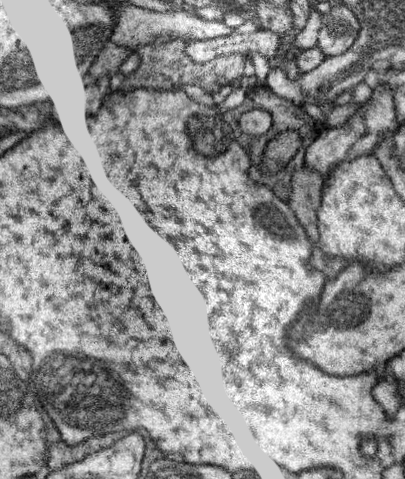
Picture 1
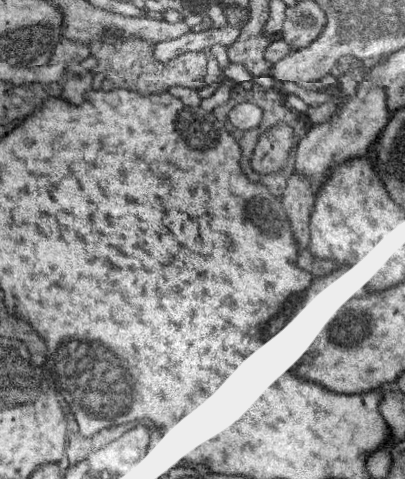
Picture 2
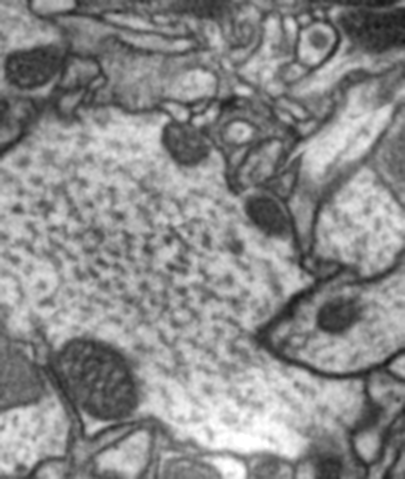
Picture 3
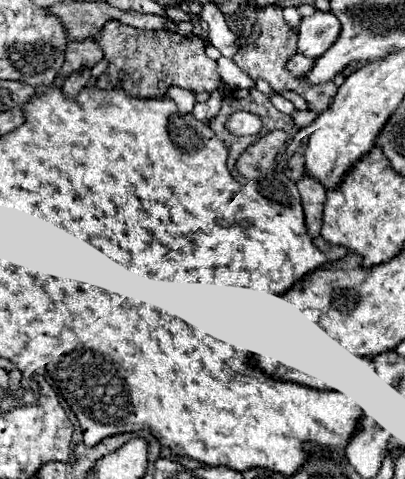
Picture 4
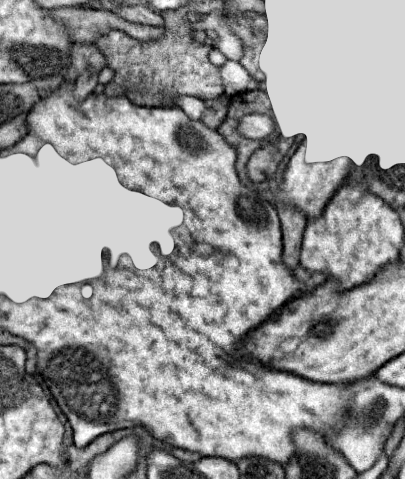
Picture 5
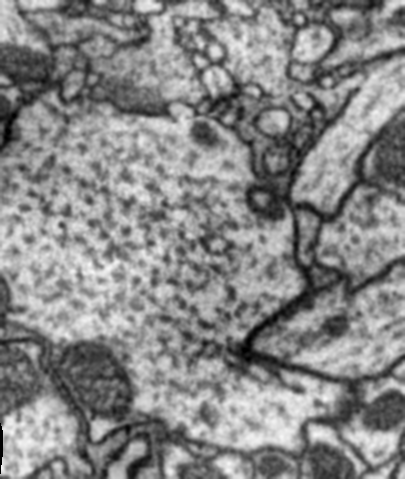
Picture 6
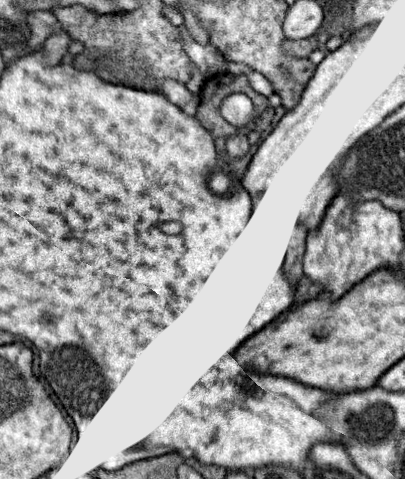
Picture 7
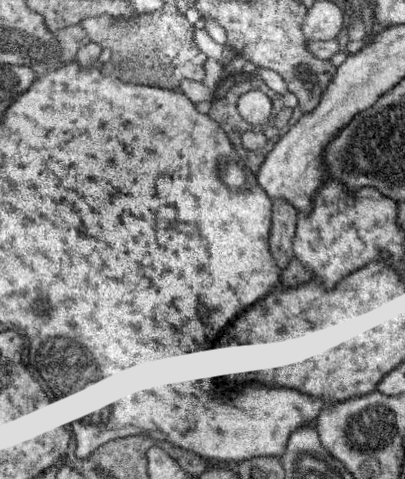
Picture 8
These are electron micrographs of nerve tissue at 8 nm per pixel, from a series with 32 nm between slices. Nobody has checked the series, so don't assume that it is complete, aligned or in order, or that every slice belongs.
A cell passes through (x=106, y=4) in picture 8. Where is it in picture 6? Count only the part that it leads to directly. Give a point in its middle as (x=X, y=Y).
(x=62, y=29)

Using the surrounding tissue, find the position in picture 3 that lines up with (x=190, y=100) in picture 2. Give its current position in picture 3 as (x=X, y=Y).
(x=179, y=115)

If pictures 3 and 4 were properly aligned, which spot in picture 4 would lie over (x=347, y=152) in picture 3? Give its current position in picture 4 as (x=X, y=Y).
(x=357, y=135)

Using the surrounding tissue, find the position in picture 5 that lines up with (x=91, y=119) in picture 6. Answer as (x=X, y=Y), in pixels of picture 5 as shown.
(x=106, y=115)

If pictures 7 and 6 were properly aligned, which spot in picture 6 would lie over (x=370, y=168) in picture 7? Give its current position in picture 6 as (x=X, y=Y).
(x=386, y=163)

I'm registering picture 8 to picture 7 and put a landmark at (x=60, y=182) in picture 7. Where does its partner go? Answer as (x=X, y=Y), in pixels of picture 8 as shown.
(x=71, y=173)

